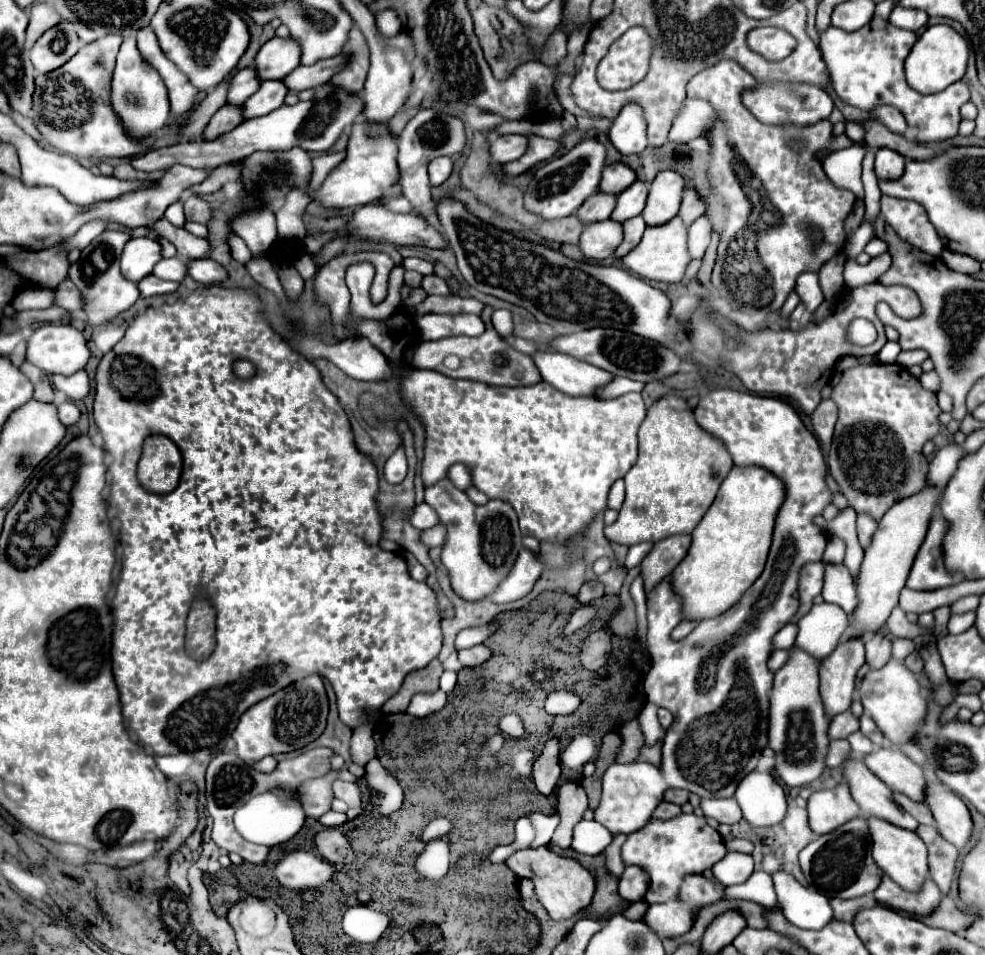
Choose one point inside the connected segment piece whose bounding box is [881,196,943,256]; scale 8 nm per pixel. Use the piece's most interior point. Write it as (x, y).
(909, 219)

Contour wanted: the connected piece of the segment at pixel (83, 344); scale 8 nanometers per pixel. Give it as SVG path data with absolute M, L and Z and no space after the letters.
M45 324L29 336L27 358L47 374L71 376L91 358L85 336L69 324Z

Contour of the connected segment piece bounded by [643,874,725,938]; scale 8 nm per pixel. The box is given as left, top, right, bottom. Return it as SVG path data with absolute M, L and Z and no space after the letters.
M691 874L685 878L683 886L679 888L679 896L669 902L663 902L663 904L651 904L643 916L643 922L653 926L653 930L657 930L657 934L661 934L661 938L683 936L693 926L693 912L699 908L705 908L713 902L723 900L723 896L725 896L725 886L715 876L705 878L703 874Z

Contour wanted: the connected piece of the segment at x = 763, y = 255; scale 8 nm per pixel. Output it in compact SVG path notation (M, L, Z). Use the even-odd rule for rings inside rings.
M721 60L713 68L703 70L701 74L693 76L687 84L687 98L699 98L713 106L717 120L707 130L703 138L709 140L711 152L709 152L709 166L707 166L707 178L711 184L713 194L721 196L727 204L727 224L719 240L717 248L717 260L715 260L715 278L723 282L723 286L729 290L729 294L745 306L763 308L769 312L777 312L783 302L787 300L789 292L795 288L795 280L803 272L819 272L825 262L829 262L845 244L845 232L843 232L843 220L851 212L855 198L853 194L845 190L837 190L831 186L831 182L825 178L821 168L821 156L819 150L841 150L853 146L853 140L847 138L847 134L833 134L833 124L829 120L815 122L811 126L769 126L759 122L745 106L743 106L743 90L757 88L755 78L745 72L737 62L733 60ZM787 140L803 140L805 148L803 152L795 154L785 146ZM807 226L819 226L823 230L823 244L821 248L811 248L807 238Z

